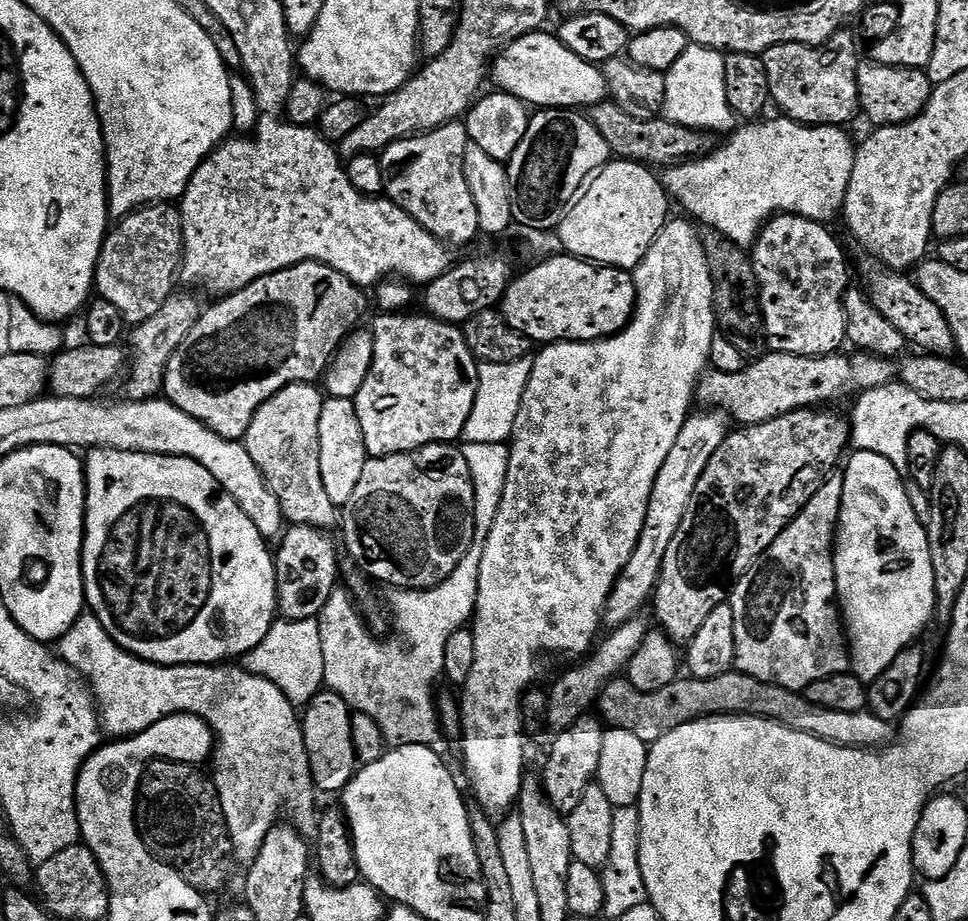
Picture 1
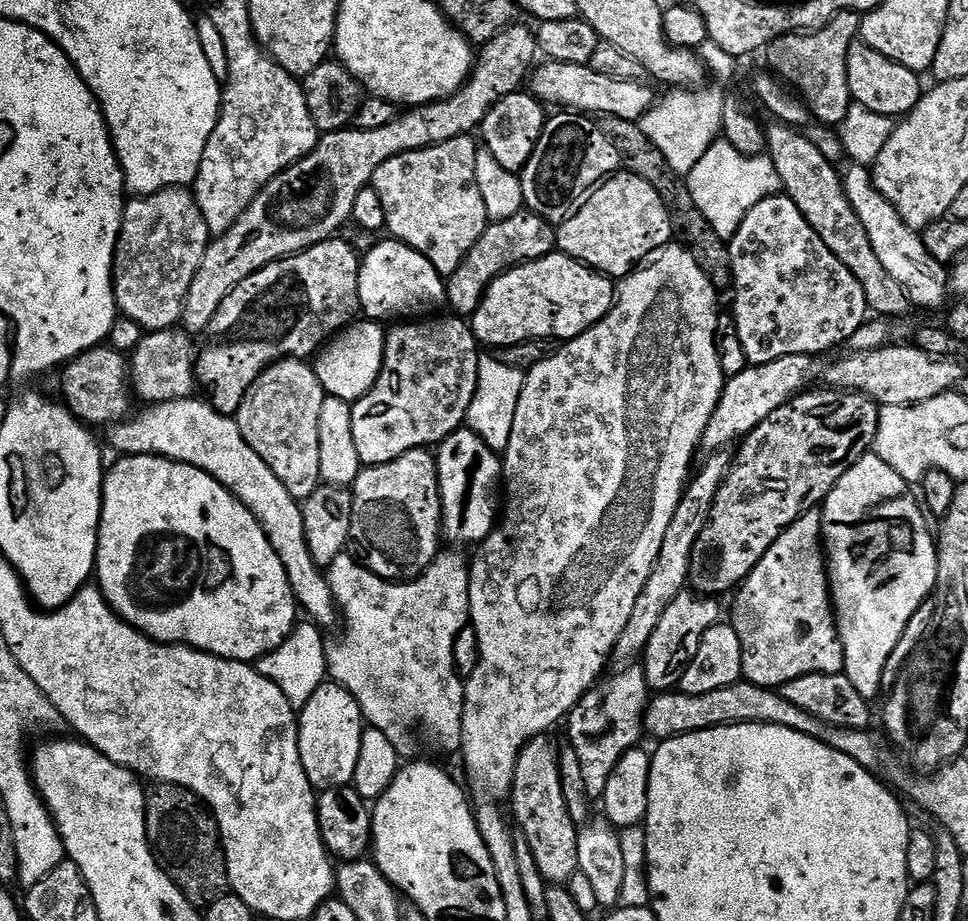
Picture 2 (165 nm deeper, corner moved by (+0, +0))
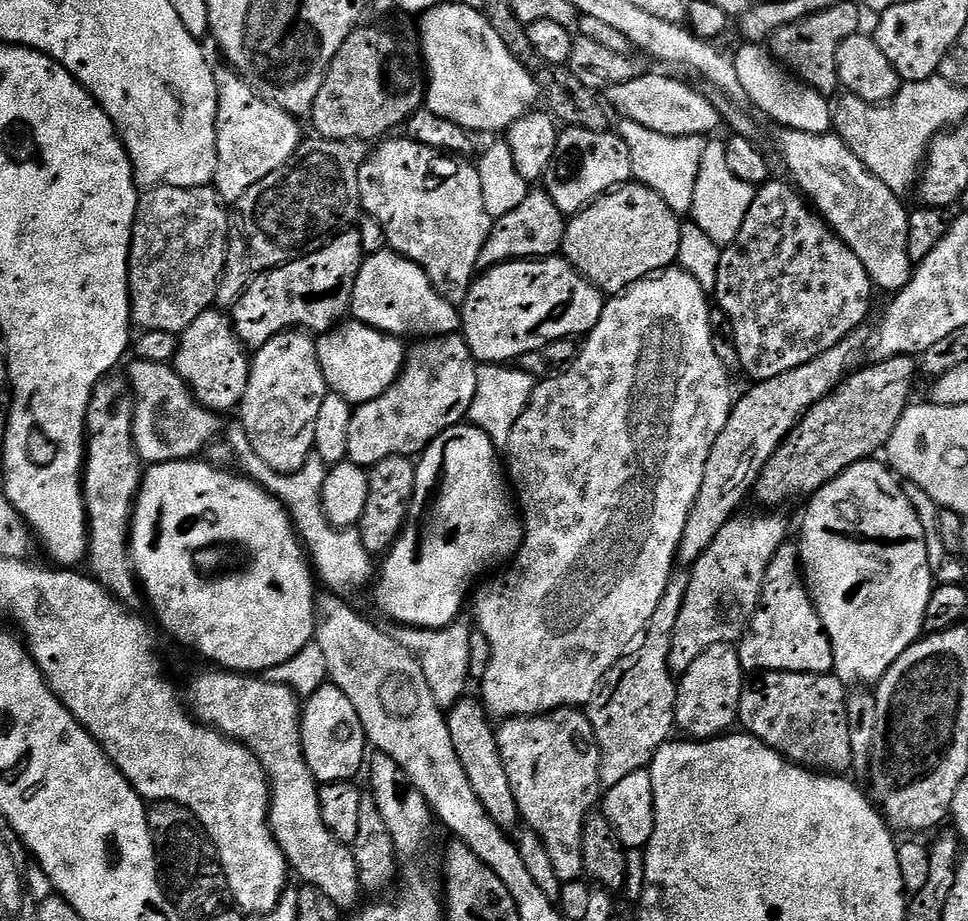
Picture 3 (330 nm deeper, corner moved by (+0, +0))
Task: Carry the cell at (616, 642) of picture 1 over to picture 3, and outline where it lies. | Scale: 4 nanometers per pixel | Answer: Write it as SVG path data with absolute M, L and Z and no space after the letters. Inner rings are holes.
M852 338L843 340L813 358L809 364L798 366L781 376L753 383L753 388L741 400L739 397L733 403L726 426L722 426L722 434L718 434L710 450L710 458L706 458L698 498L686 518L686 528L682 530L678 551L681 565L695 564L696 559L719 538L722 526L726 526L726 522L730 522L741 511L740 503L747 496L749 499L760 471L766 462L770 462L780 443L823 396L827 396L849 375L853 367L852 355L856 352L854 341Z

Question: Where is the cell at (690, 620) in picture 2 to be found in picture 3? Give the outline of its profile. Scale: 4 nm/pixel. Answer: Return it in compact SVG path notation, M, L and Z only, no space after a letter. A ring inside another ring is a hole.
M733 516L726 526L722 526L719 538L711 544L691 565L688 577L686 598L682 602L682 610L678 614L678 622L674 626L674 638L670 642L670 658L668 665L673 674L683 674L694 666L694 658L710 646L719 644L735 645L740 637L748 631L752 615L760 607L760 596L764 593L766 570L774 558L774 554L789 539L788 524L780 516Z

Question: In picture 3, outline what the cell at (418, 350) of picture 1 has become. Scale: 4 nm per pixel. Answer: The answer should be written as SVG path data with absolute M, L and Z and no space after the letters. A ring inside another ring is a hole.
M453 334L451 336L430 336L421 339L413 348L409 347L407 349L406 355L404 357L404 369L400 372L400 377L397 378L391 386L386 389L378 398L374 398L370 402L359 405L353 411L352 417L350 418L350 442L348 443L348 459L352 460L356 464L361 464L363 468L373 469L376 467L378 462L382 462L386 458L391 456L406 456L409 458L415 457L417 454L424 451L427 448L428 443L434 438L438 438L438 434L442 434L447 430L447 428L452 428L456 424L461 423L467 417L470 406L474 402L474 390L478 390L478 374L476 369L478 367L478 361L472 357L472 351L470 346L464 340L463 335Z

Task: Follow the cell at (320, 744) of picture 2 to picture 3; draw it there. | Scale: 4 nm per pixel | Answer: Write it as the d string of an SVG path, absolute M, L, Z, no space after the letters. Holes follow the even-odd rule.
M331 682L323 683L307 697L301 713L301 736L304 760L320 784L352 780L368 751L367 736L357 710L351 705L350 698Z

